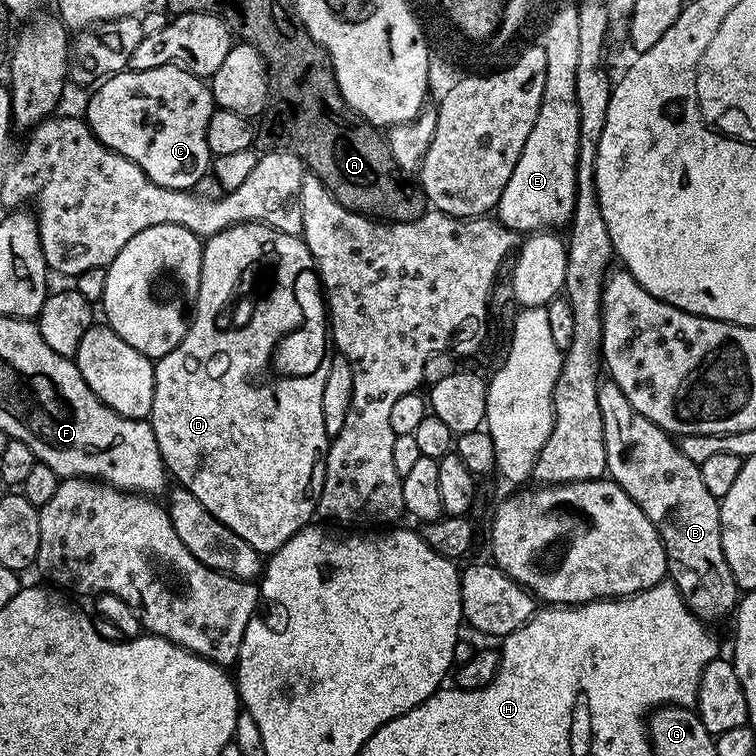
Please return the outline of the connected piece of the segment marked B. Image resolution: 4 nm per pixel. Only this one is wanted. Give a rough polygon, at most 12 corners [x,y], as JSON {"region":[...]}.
{"region":[[610,378],[607,475],[650,518],[702,621],[738,603],[720,500]]}

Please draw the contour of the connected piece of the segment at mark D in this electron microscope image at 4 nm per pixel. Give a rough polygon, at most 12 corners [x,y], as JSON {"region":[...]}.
{"region":[[300,236],[203,241],[164,467],[261,554],[318,512],[334,355]]}

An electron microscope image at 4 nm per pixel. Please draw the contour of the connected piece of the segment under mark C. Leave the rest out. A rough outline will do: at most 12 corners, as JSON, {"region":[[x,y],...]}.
{"region":[[177,64],[95,85],[86,119],[155,184],[210,172],[211,87]]}

